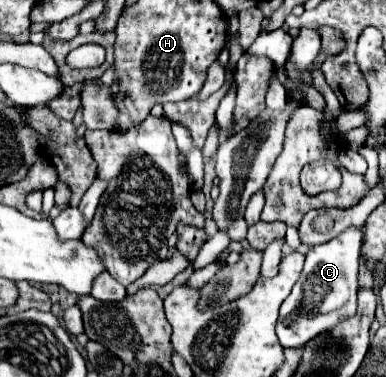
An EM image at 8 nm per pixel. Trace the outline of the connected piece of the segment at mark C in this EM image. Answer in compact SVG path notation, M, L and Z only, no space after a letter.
M350 226L350 230L344 230L334 240L306 252L302 278L282 304L276 324L276 336L284 348L300 348L306 340L322 334L322 330L330 330L330 326L336 326L342 322L342 318L350 318L350 314L354 314L360 246L362 228Z

